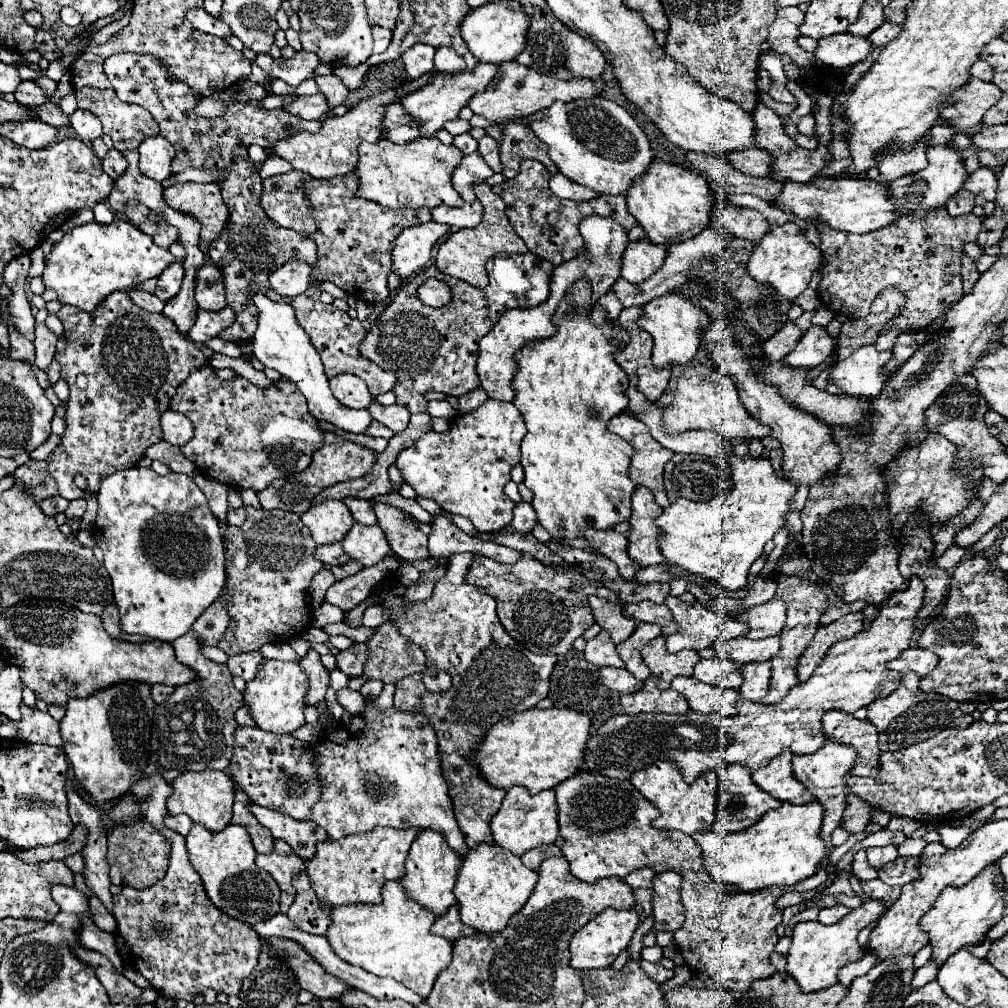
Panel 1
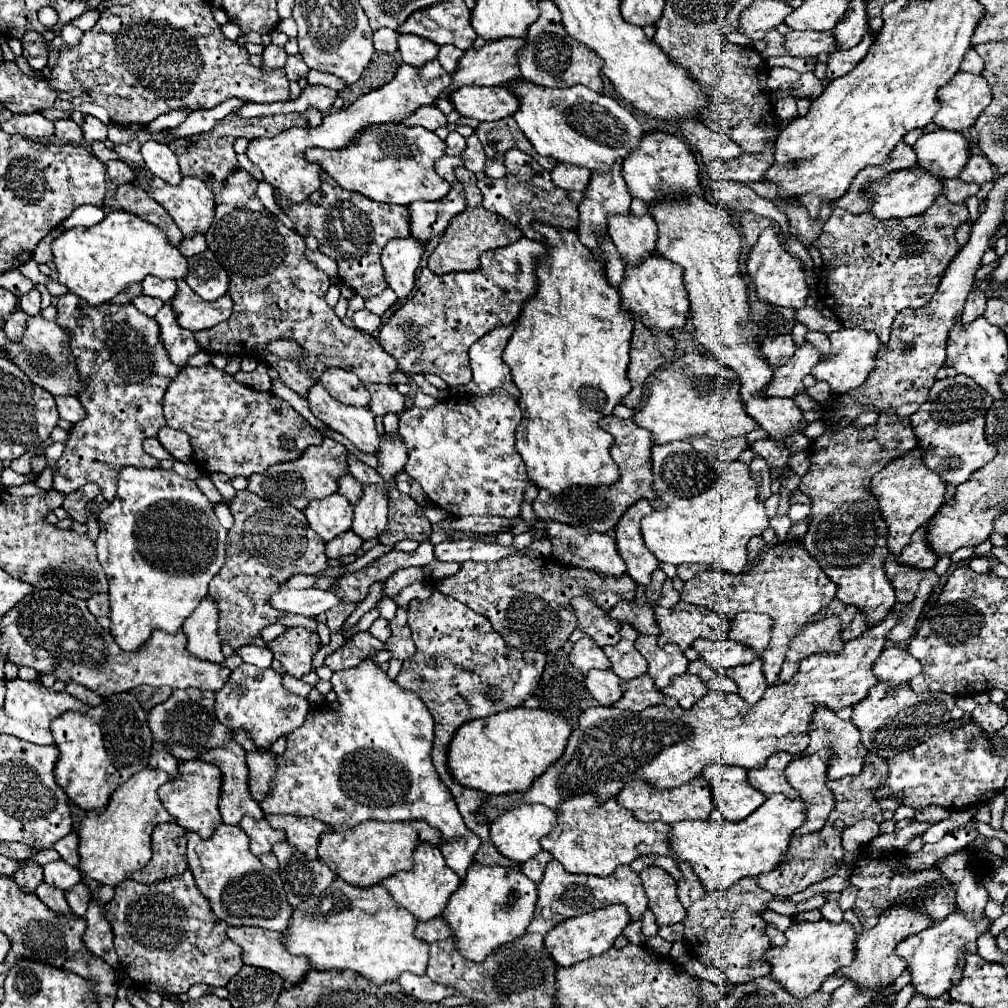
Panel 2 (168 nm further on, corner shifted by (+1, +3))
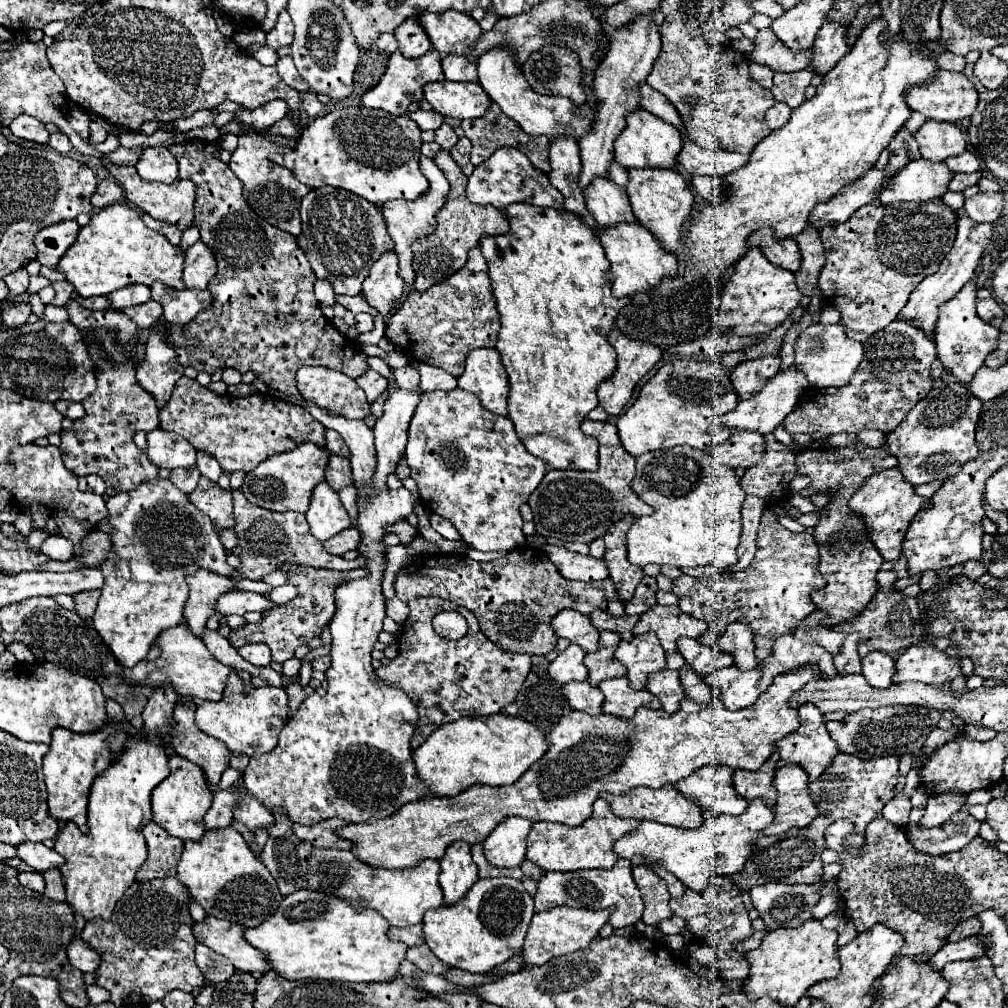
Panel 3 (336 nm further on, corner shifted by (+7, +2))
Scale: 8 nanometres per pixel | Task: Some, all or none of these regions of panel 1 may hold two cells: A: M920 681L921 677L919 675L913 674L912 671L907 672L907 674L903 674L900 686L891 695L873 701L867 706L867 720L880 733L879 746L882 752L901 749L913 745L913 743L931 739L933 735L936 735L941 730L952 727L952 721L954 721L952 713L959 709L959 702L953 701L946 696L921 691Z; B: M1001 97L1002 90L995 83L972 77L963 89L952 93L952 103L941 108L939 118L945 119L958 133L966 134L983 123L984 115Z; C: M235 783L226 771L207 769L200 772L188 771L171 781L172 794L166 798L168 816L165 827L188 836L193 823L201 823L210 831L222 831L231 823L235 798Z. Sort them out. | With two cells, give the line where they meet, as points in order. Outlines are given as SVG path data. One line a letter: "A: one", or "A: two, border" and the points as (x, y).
A: one
B: one
C: two, border (168, 814), (175, 815), (184, 812), (193, 822)

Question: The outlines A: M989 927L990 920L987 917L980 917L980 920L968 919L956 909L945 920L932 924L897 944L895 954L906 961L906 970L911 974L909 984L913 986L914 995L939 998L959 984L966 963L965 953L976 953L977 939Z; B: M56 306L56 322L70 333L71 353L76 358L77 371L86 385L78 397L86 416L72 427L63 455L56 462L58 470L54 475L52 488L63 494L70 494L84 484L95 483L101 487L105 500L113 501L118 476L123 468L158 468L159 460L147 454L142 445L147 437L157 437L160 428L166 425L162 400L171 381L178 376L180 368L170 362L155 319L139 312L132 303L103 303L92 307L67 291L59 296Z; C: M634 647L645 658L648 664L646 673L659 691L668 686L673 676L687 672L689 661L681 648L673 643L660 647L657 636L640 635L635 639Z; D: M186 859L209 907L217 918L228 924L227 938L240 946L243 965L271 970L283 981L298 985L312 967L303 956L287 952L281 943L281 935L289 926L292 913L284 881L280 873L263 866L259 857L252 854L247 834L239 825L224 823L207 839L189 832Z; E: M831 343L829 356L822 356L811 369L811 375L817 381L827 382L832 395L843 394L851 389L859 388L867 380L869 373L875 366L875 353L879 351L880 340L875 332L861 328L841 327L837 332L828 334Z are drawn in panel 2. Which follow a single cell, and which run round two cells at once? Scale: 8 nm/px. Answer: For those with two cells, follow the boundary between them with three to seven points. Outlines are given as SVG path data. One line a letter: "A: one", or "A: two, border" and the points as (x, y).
A: one
B: one
C: one
D: two, border (228, 926), (253, 925), (273, 929), (281, 933)
E: one

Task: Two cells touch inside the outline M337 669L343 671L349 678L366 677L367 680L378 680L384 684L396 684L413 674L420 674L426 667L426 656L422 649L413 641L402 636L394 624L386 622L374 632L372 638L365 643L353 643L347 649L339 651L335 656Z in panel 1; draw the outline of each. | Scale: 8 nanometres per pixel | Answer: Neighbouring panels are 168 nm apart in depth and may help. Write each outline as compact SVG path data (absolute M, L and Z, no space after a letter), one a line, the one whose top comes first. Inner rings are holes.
M386 622L374 632L372 638L367 639L367 658L362 671L362 676L367 680L378 680L384 684L396 684L402 679L413 674L420 674L426 667L426 656L422 649L415 645L413 641L402 636L399 630L396 630L394 624Z
M353 643L347 649L339 651L335 657L337 669L343 671L349 678L361 677L366 664L367 647L365 643Z

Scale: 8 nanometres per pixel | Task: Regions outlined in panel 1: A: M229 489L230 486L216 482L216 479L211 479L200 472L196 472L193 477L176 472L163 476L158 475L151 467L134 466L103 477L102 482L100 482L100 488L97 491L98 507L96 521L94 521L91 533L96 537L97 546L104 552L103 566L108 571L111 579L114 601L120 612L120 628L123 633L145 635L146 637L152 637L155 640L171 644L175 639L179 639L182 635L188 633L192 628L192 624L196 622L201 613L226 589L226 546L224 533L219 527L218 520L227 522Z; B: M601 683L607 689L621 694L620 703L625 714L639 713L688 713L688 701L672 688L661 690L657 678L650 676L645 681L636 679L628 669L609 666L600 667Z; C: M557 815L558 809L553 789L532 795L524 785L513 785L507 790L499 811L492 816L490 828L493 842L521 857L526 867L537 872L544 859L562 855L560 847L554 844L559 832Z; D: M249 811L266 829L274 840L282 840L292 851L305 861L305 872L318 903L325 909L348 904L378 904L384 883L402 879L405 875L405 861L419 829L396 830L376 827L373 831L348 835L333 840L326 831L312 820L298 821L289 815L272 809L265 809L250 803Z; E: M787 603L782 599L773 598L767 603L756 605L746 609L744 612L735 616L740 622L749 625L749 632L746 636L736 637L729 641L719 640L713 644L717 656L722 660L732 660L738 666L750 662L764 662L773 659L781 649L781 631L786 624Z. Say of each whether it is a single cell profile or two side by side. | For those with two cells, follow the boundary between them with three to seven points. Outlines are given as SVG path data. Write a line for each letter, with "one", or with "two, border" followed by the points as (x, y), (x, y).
A: two, border (191, 477), (191, 480), (201, 490), (207, 500), (209, 509), (217, 520)
B: two, border (643, 682), (643, 685), (638, 690), (621, 694)
C: two, border (553, 843), (549, 842), (534, 846), (526, 850), (521, 856)
D: two, border (328, 837), (315, 846), (315, 853), (305, 862)
E: two, border (779, 634), (768, 635), (761, 639), (745, 636)

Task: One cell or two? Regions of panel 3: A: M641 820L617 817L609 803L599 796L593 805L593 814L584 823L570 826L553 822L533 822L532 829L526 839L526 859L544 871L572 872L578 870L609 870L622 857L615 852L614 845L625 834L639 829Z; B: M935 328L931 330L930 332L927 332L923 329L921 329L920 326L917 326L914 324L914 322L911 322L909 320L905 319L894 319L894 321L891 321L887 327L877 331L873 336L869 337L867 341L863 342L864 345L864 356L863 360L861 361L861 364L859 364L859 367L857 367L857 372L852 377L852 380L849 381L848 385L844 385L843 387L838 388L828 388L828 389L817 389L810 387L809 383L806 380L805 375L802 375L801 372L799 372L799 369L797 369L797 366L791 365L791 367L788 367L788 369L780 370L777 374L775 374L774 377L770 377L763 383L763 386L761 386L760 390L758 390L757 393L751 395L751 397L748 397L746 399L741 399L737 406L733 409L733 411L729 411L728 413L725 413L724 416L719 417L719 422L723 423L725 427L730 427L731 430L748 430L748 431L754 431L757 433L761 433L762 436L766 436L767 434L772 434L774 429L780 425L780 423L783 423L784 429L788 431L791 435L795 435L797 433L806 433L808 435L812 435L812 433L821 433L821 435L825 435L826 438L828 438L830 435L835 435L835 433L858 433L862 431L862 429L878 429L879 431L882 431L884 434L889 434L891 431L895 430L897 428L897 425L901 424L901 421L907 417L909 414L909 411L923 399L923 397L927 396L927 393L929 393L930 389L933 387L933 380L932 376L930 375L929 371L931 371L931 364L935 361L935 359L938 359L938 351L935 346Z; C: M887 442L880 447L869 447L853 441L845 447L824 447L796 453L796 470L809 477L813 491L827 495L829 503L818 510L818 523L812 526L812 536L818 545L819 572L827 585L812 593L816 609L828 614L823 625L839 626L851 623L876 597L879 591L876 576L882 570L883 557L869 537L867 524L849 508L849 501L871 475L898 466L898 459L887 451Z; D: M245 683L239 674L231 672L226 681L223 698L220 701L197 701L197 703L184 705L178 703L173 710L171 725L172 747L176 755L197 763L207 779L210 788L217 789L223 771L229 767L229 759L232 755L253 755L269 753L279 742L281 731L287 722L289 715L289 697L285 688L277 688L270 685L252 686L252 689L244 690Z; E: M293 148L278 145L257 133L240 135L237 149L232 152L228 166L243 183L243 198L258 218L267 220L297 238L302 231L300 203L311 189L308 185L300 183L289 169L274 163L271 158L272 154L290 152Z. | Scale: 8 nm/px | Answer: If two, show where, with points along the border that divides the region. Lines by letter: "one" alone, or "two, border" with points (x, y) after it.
A: one
B: two, border (810, 387), (798, 398), (794, 408), (784, 418), (783, 422)
C: one
D: two, border (196, 703), (194, 723), (207, 734), (217, 738), (232, 754)
E: one

